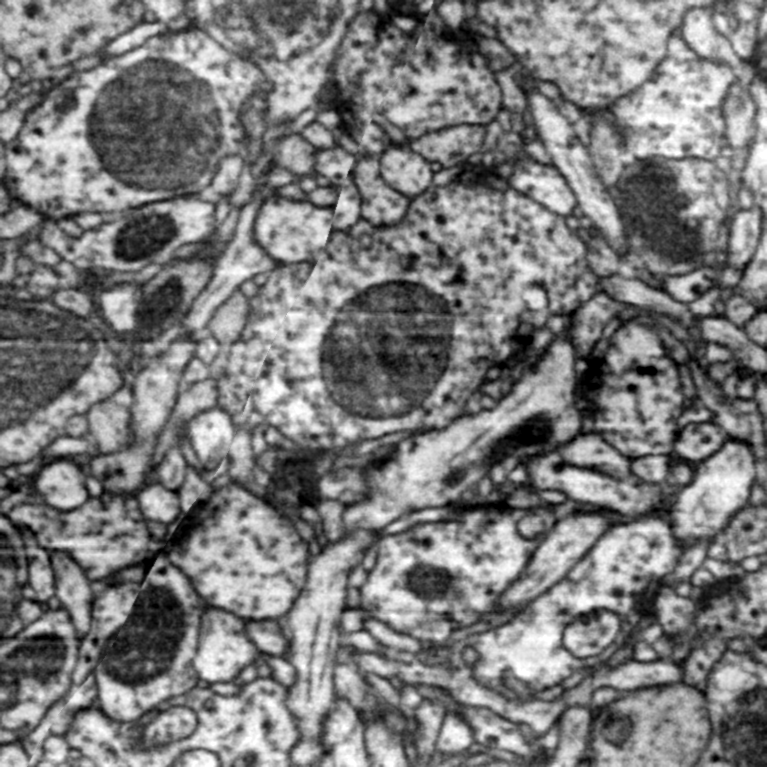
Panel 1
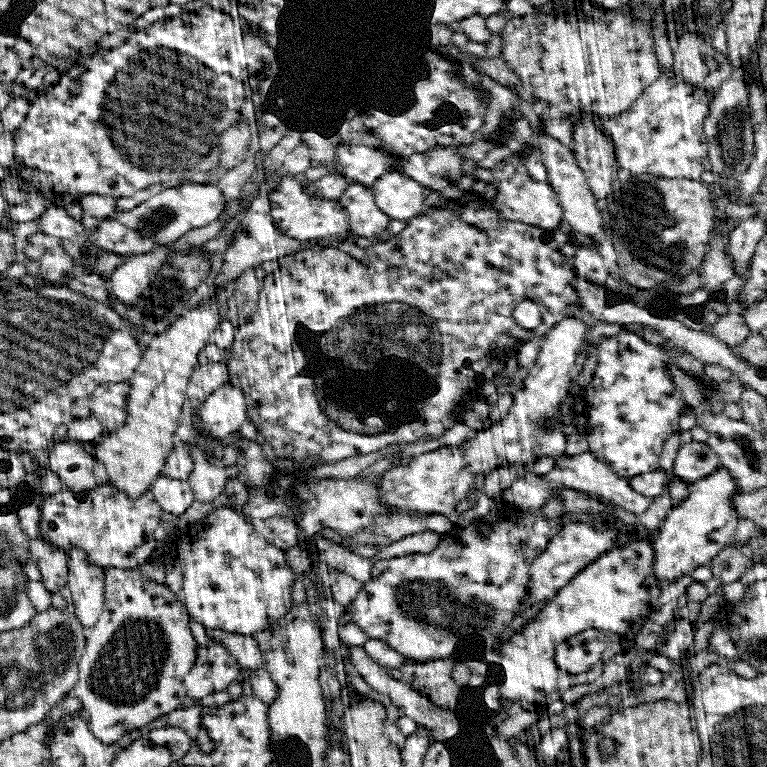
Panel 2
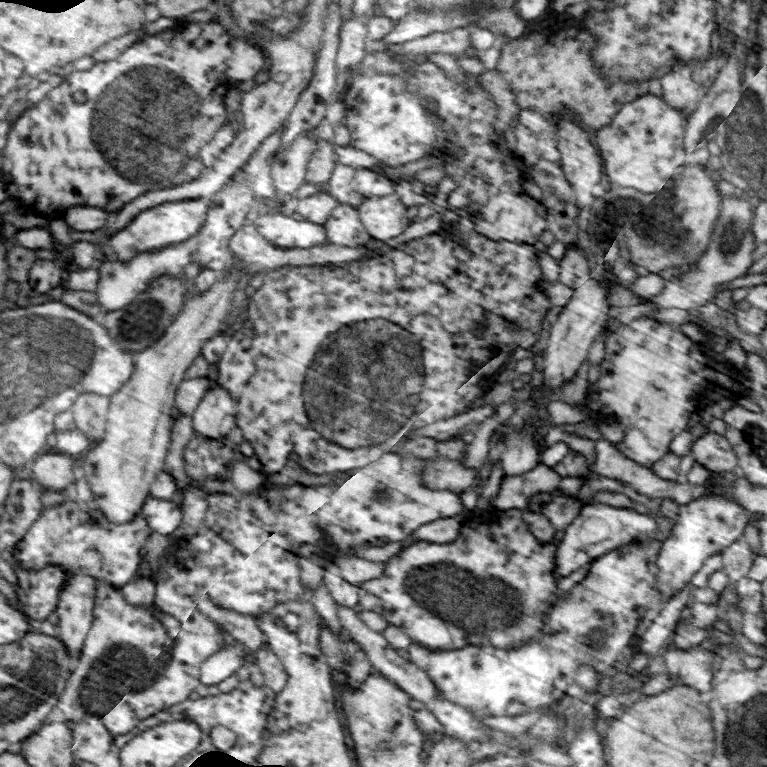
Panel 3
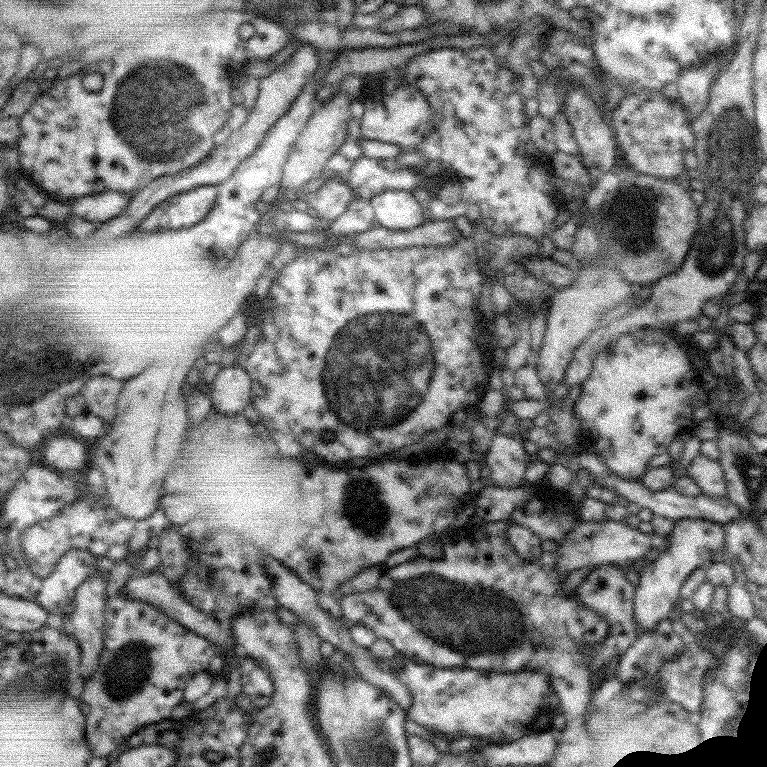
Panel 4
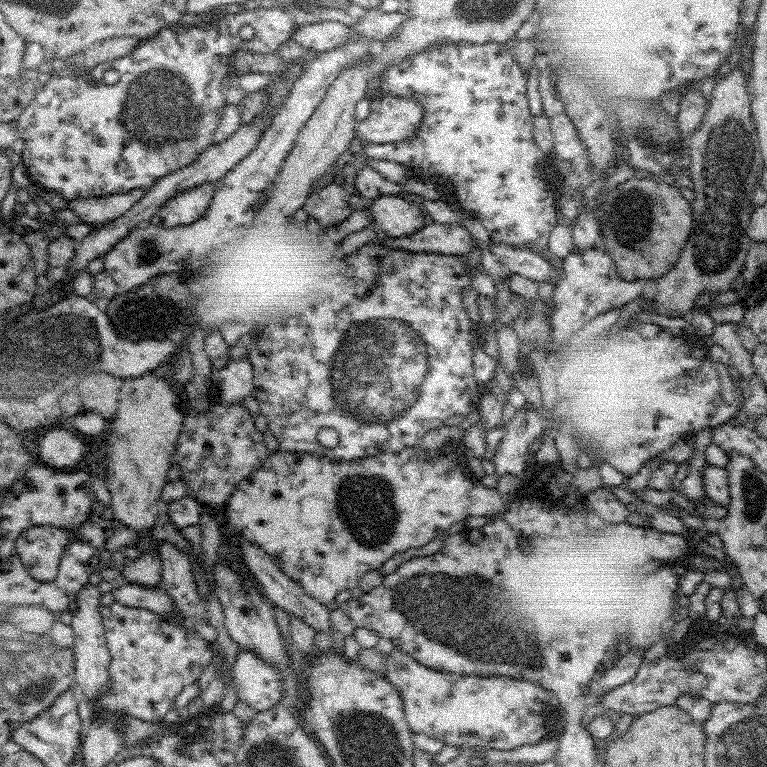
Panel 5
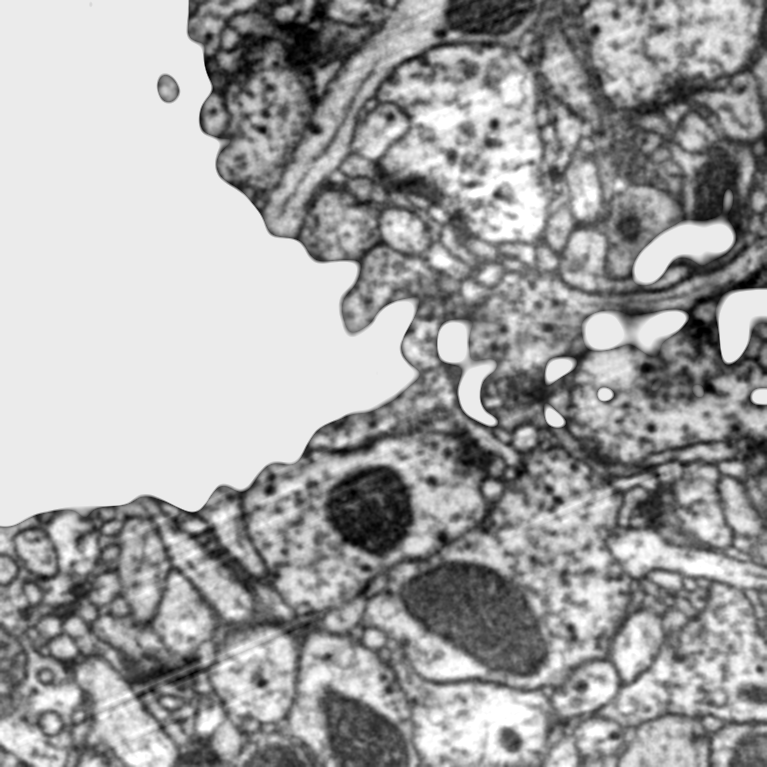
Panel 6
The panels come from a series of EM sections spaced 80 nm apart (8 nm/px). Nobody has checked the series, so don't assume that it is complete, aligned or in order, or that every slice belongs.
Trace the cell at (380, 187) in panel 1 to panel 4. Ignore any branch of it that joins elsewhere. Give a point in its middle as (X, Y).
(360, 218)

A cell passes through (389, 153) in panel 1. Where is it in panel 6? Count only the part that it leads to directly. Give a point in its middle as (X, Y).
(402, 230)

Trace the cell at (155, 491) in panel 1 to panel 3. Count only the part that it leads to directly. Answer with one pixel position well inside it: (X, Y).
(164, 517)

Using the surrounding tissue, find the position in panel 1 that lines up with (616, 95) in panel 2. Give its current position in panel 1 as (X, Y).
(625, 78)

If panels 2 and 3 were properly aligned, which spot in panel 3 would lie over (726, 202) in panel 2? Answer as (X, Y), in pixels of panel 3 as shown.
(740, 188)

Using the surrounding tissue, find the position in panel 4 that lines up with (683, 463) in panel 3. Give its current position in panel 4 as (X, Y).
(669, 477)

